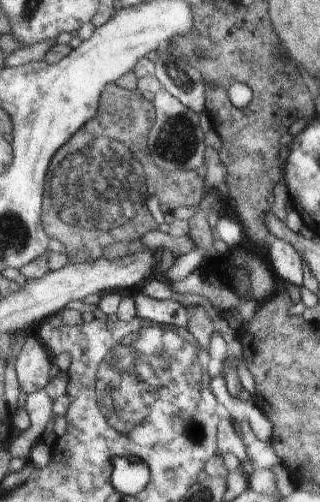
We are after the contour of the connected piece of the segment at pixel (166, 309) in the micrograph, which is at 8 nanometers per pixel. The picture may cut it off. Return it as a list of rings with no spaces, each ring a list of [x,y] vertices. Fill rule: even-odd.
[[[144,292],[137,296],[138,314],[160,324],[175,324],[188,327],[190,311],[182,302],[172,299],[159,299]]]

